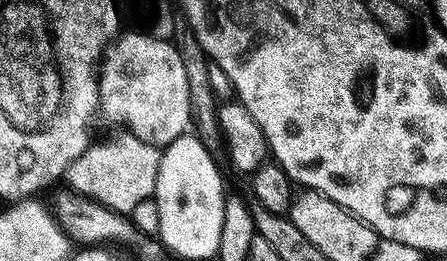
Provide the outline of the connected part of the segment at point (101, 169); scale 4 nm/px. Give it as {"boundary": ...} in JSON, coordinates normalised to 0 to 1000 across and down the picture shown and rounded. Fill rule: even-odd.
{"boundary":[[[286,502],[262,513],[268,517],[233,552],[213,548],[174,613],[166,613],[143,667],[141,693],[163,739],[219,774],[260,820],[291,828],[309,785],[347,755],[365,579],[311,536]]]}

